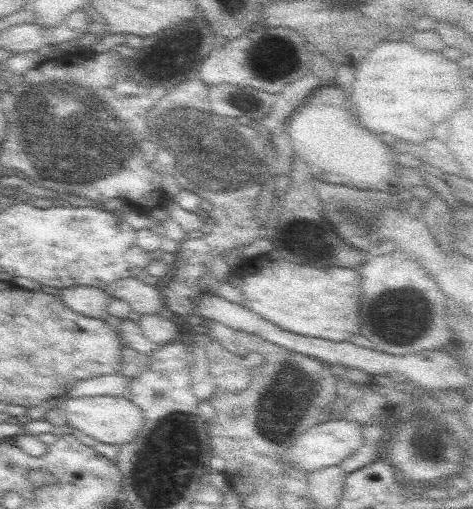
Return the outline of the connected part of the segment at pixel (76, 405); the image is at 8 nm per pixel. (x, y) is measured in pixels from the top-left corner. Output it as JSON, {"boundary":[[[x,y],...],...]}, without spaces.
{"boundary":[[[90,396],[85,398],[64,398],[61,405],[66,414],[68,425],[78,428],[80,432],[96,438],[98,442],[121,446],[132,442],[142,429],[144,416],[138,406],[134,406],[128,398],[110,396]]]}

